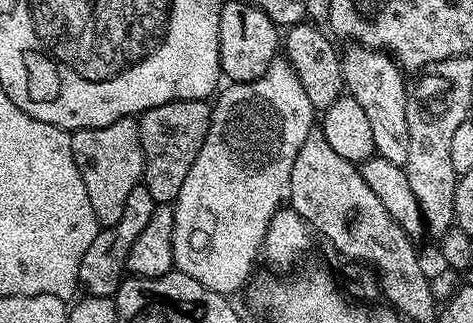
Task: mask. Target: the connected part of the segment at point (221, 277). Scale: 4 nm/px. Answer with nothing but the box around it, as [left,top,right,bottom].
[172,58,316,297]

